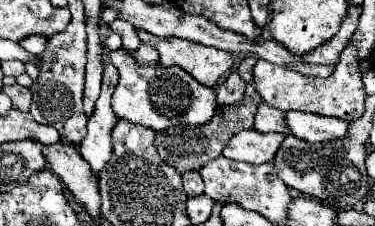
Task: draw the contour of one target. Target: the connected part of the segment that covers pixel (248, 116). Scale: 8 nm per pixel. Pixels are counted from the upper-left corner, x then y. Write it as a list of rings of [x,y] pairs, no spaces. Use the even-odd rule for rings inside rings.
[[[249,82],[247,90],[245,90],[245,100],[239,106],[227,106],[227,108],[219,106],[217,112],[215,112],[215,116],[211,118],[211,122],[207,122],[203,126],[197,126],[197,128],[193,128],[193,126],[189,126],[189,128],[167,128],[163,132],[157,132],[157,140],[155,140],[157,150],[161,152],[161,156],[169,164],[173,164],[177,168],[179,174],[183,174],[187,170],[201,170],[207,162],[211,162],[211,160],[215,160],[215,158],[221,156],[223,148],[227,146],[229,138],[235,132],[245,130],[245,128],[247,130],[253,128],[255,112],[257,112],[257,106],[261,102],[263,100],[261,100],[259,92],[255,90],[255,84]]]

